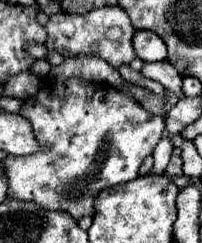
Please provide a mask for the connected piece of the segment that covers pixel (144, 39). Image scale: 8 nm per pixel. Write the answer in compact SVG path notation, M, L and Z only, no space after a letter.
M139 29L133 35L133 49L137 53L139 59L151 63L151 61L165 61L167 59L167 47L165 43L159 39L159 35L155 35L153 31L147 29Z

